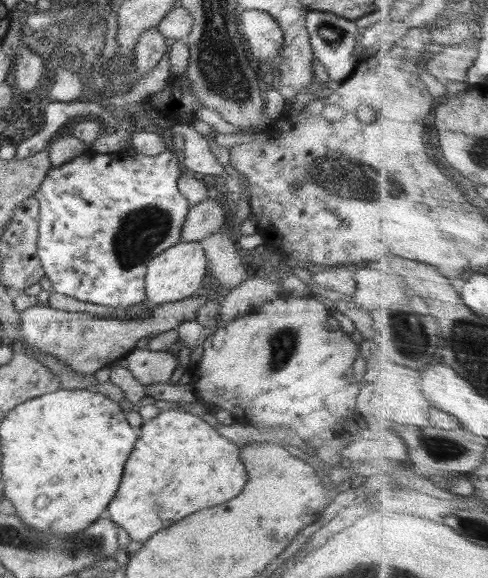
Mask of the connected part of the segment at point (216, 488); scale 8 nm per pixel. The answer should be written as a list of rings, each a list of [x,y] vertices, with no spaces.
[[[165,409],[152,419],[143,421],[140,428],[140,438],[134,444],[134,450],[124,466],[124,476],[120,490],[112,504],[108,504],[110,520],[122,527],[131,540],[143,543],[154,532],[174,524],[184,516],[198,512],[202,508],[210,508],[222,504],[234,496],[238,496],[246,484],[246,470],[240,462],[240,446],[234,441],[220,435],[216,427],[184,410]]]

